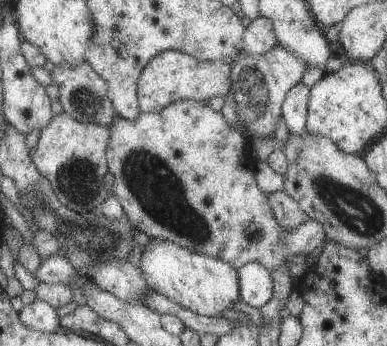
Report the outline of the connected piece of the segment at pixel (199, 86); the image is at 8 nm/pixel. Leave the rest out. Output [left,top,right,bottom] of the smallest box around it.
[137,51,234,113]

